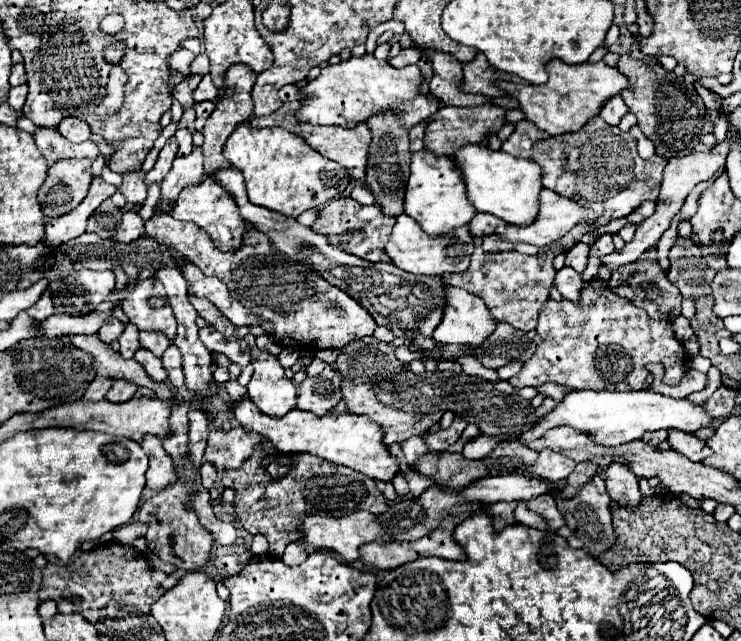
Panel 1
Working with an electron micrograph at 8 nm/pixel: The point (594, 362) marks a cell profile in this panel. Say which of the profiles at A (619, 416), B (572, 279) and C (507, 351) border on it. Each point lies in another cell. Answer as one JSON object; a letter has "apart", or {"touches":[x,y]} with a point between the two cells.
{"A":{"touches":[609,390]},"B":{"touches":[579,295]},"C":{"touches":[531,356]}}

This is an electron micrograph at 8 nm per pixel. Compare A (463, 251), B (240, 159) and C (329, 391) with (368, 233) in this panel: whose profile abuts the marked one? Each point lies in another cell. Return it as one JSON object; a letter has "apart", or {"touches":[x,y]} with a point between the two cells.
{"A":{"touches":[388,239]},"B":{"touches":[329,200]},"C":"apart"}

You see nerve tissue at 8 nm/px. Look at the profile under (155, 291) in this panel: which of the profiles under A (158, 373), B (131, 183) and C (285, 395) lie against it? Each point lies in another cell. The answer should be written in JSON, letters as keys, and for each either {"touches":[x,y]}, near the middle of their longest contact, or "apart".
{"A":"apart","B":"apart","C":"apart"}

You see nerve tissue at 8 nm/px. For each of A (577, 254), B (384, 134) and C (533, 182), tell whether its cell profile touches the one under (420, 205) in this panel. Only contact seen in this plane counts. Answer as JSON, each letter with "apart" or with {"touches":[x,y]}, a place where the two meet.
{"A":"apart","B":{"touches":[406,182]},"C":{"touches":[464,184]}}

